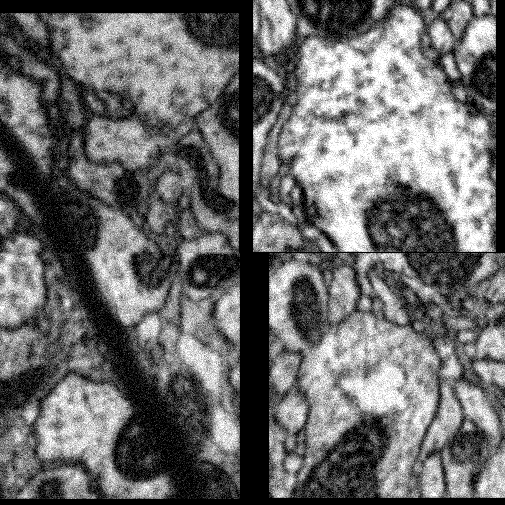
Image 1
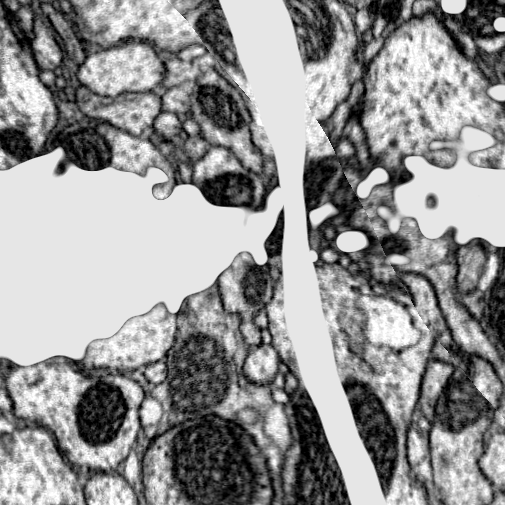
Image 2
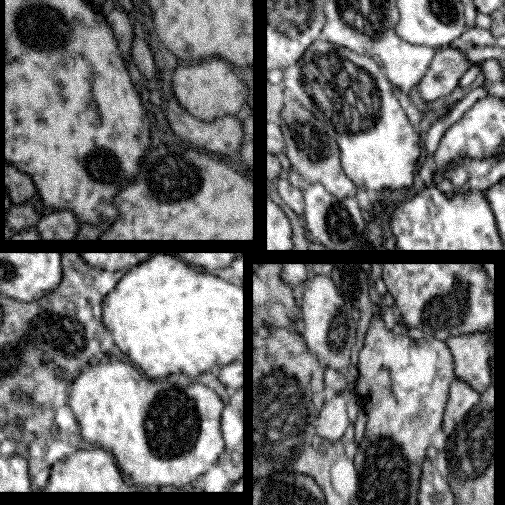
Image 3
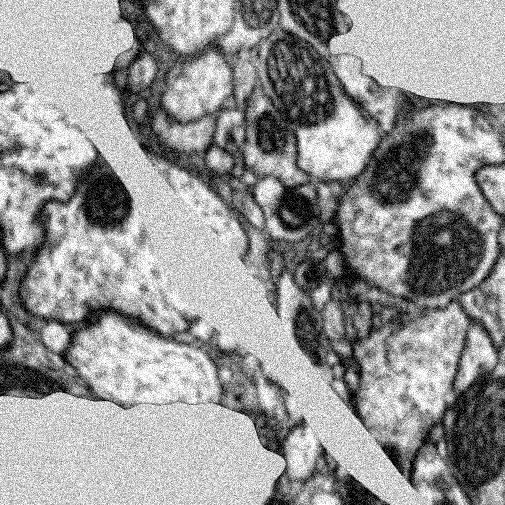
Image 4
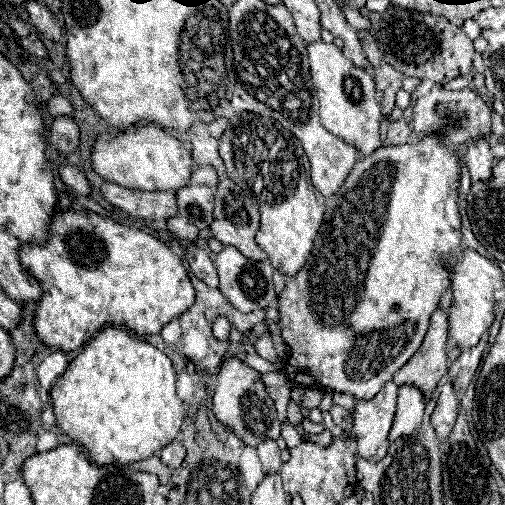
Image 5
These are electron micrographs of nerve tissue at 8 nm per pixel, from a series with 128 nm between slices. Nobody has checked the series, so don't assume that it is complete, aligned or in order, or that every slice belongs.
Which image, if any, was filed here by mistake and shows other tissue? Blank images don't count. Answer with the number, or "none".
none

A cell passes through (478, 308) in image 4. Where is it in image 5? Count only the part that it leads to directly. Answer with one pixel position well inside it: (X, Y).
(427, 366)

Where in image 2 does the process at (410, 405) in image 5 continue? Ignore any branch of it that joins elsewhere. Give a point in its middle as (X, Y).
(439, 372)

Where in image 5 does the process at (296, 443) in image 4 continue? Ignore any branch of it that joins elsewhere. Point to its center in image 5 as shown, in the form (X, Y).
(269, 504)

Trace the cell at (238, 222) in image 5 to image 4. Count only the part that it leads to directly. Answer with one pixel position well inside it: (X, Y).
(270, 145)

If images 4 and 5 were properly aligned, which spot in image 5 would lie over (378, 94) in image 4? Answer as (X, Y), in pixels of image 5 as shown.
(333, 159)

